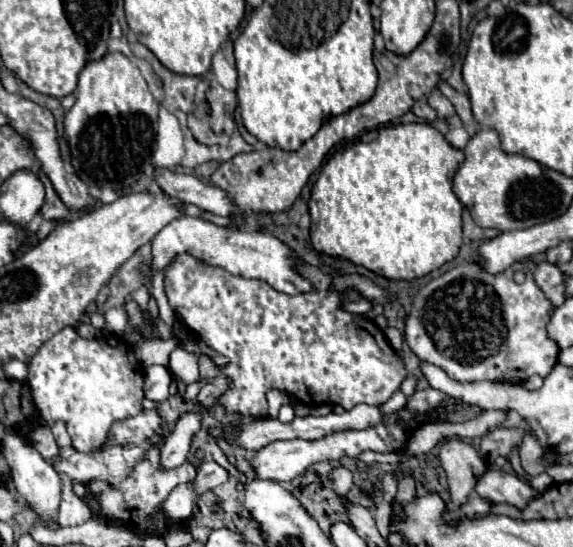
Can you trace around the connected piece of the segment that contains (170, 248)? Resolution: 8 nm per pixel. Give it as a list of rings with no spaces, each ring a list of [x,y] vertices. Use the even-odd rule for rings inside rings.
[[[180,216],[180,218],[168,222],[154,236],[154,240],[152,240],[152,256],[154,256],[152,272],[156,274],[156,272],[164,270],[168,266],[170,258],[174,258],[176,254],[184,254],[184,252],[188,252],[212,266],[224,268],[230,274],[264,280],[272,288],[286,292],[286,294],[300,294],[300,292],[310,290],[310,282],[306,278],[300,278],[300,274],[296,274],[292,270],[292,262],[296,260],[296,254],[292,252],[292,248],[266,232],[238,230],[230,236],[230,234],[226,234],[226,230],[222,230],[220,226],[216,226],[212,222],[206,222],[202,218],[192,218],[192,216]]]

